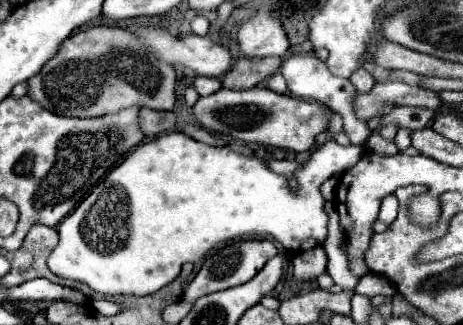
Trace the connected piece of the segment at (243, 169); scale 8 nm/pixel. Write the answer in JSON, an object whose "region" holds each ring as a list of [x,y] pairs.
{"region":[[[166,132],[166,134],[160,134],[156,140],[152,142],[142,142],[136,146],[136,150],[132,150],[126,160],[122,164],[118,164],[106,178],[102,184],[98,184],[90,196],[72,212],[68,214],[58,226],[58,234],[60,234],[60,242],[58,246],[52,250],[50,258],[48,258],[48,268],[60,276],[60,278],[70,278],[70,280],[78,280],[78,282],[84,282],[88,284],[92,290],[104,294],[104,296],[116,296],[116,294],[124,294],[124,296],[146,296],[146,294],[154,294],[158,292],[162,286],[170,284],[178,274],[180,274],[180,268],[184,262],[198,262],[214,244],[222,242],[222,240],[232,240],[232,238],[238,238],[238,236],[268,236],[268,238],[274,238],[278,244],[282,244],[284,250],[288,252],[304,252],[304,250],[310,250],[314,246],[322,246],[324,240],[326,240],[326,224],[328,224],[328,214],[324,210],[324,204],[326,200],[322,198],[320,194],[320,184],[324,180],[328,180],[330,176],[334,176],[336,172],[344,172],[348,168],[352,168],[360,156],[364,152],[364,146],[340,146],[336,144],[334,140],[328,140],[326,144],[322,144],[318,150],[314,150],[314,154],[310,156],[310,160],[302,166],[302,170],[296,172],[296,180],[298,180],[298,188],[292,190],[288,186],[288,180],[276,172],[272,172],[264,160],[256,158],[256,156],[246,156],[246,154],[238,154],[234,152],[230,146],[208,146],[208,144],[202,144],[182,132]]]}

